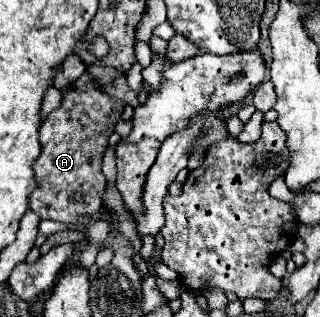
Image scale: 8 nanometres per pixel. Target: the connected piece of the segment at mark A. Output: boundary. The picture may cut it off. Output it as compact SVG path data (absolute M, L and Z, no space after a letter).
M83 72L69 88L61 90L61 94L61 106L55 108L39 128L43 146L41 156L33 162L37 188L29 194L29 208L43 220L87 224L93 218L97 220L103 208L101 196L105 192L105 176L101 172L101 158L127 104L109 100L109 96L97 88L89 72Z

